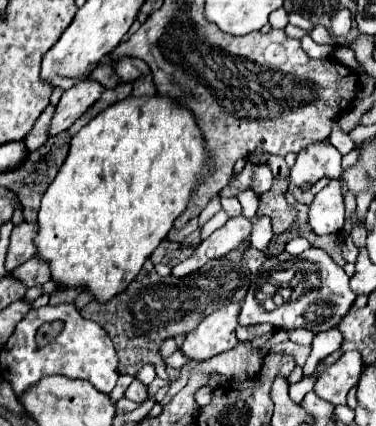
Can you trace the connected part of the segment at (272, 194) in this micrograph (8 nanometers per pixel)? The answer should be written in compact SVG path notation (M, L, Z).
M289 178L275 179L271 191L259 197L259 213L271 217L273 233L287 231L293 225L295 217L297 217L297 213L287 205L284 195L284 191L288 186L288 180Z

